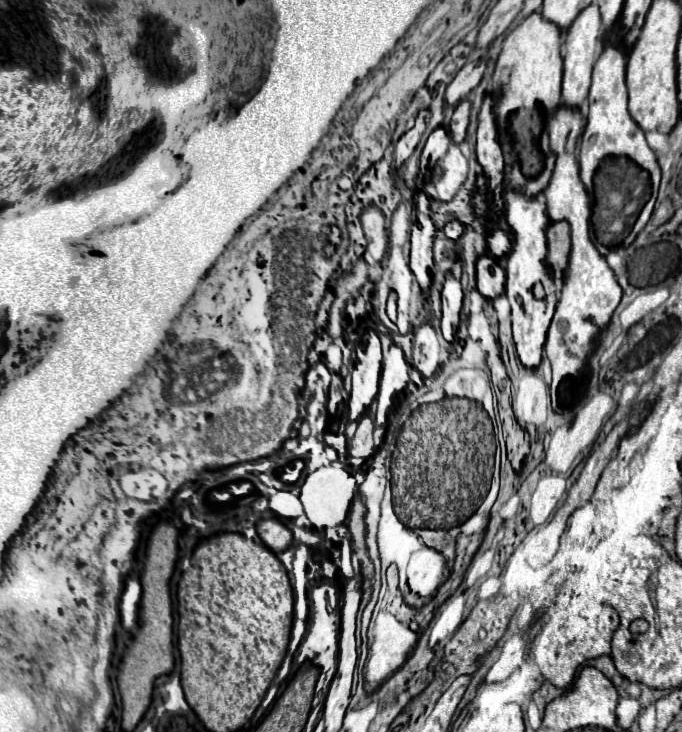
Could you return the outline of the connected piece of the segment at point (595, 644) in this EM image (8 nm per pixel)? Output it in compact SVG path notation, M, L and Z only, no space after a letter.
M580 600L580 602L570 602L568 606L554 608L548 612L540 632L532 640L530 650L532 650L534 662L538 664L538 668L542 670L544 678L550 684L558 688L566 688L574 682L576 670L586 660L610 654L610 640L618 624L620 624L618 612L608 604Z

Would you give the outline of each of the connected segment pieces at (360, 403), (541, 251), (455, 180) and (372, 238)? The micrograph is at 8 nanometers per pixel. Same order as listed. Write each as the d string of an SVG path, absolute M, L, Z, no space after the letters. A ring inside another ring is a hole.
M366 332L364 340L356 352L356 368L352 372L352 392L348 400L348 418L352 422L360 420L372 406L378 390L378 374L382 362L380 338L376 332Z
M506 190L504 200L506 200L506 222L510 224L510 230L514 232L512 254L508 256L508 262L506 262L506 298L510 300L510 308L512 308L512 334L514 334L514 344L516 344L520 362L526 368L536 368L542 360L546 332L554 314L554 312L548 312L544 300L538 300L532 294L534 284L552 278L550 268L544 264L546 260L544 226L548 224L548 218L544 216L542 206L534 198L526 198L524 194L516 190Z
M450 144L448 154L442 160L442 172L444 174L436 174L436 178L434 178L434 186L438 192L436 198L448 202L454 198L454 194L464 184L466 174L468 174L468 162L462 156L458 144Z
M370 206L364 210L360 220L362 220L366 240L368 240L366 250L372 254L372 258L376 262L380 262L388 250L388 230L386 230L384 214L380 210L376 210L374 206Z

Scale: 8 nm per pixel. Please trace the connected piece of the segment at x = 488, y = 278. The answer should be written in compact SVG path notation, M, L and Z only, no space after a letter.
M482 256L476 262L476 288L488 300L494 300L504 294L504 270L488 256Z

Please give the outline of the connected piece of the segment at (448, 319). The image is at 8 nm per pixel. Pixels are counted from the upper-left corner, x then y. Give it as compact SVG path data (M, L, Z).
M460 262L454 264L450 270L450 276L446 276L444 288L442 288L442 336L446 342L454 342L454 334L460 322L460 310L462 310L462 286L460 286Z

